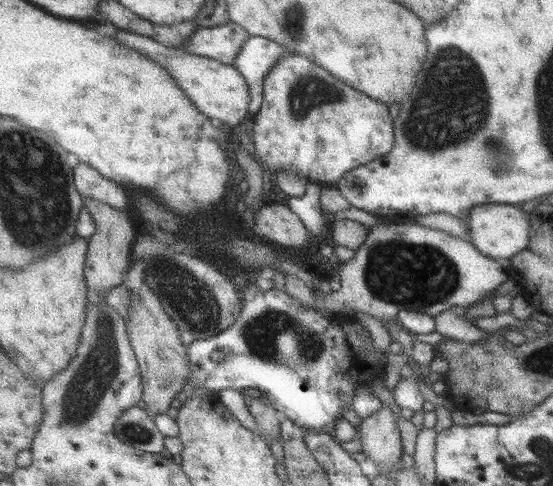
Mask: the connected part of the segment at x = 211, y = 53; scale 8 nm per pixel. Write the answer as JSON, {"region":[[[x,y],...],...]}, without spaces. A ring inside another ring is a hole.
{"region":[[[236,22],[214,27],[198,27],[181,48],[187,53],[233,65],[243,43],[251,36]]]}

